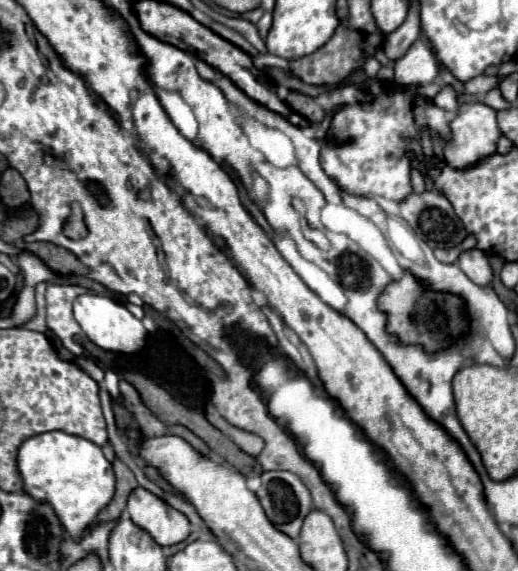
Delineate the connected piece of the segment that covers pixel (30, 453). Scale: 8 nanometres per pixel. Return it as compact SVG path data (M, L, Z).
M59 430L27 438L19 446L17 468L23 480L23 492L35 502L49 504L55 510L61 526L79 540L81 532L95 520L99 510L111 502L115 492L115 474L101 448L85 438Z

